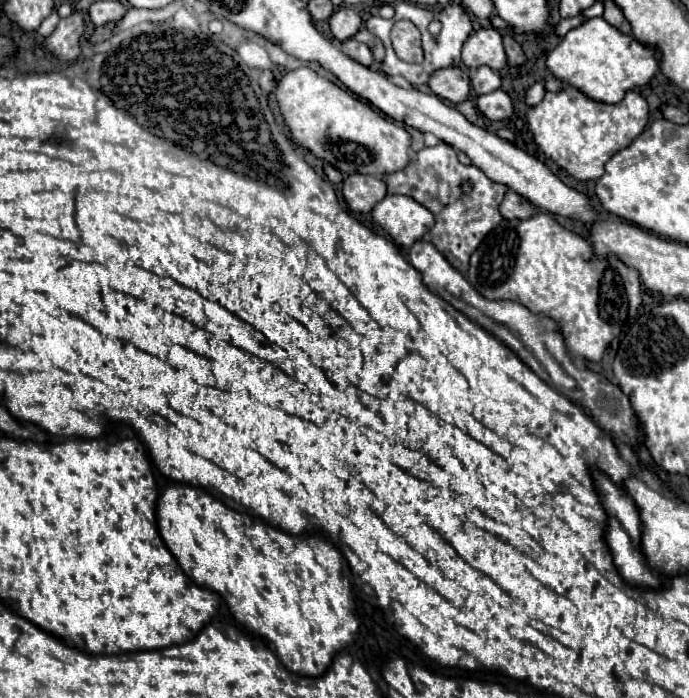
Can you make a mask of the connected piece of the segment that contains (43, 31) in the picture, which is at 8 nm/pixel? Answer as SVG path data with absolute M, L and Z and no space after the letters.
M53 11L51 16L47 17L40 25L40 27L37 29L37 33L40 35L47 37L53 33L55 28L57 27L57 24L60 21L60 17L57 14L56 11Z

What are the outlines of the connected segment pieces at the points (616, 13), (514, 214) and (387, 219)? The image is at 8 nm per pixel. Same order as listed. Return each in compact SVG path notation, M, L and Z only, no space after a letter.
M605 1L605 13L603 13L603 19L609 23L609 25L613 25L615 29L619 29L621 33L631 33L631 25L629 25L629 21L623 17L623 13L621 13L621 9L617 9L617 5L613 3L613 1Z
M509 189L499 211L505 219L529 219L535 213L535 207L529 205L529 201L525 201L521 195L517 195Z
M387 195L373 207L371 215L373 221L401 247L411 247L435 225L433 213L405 195Z

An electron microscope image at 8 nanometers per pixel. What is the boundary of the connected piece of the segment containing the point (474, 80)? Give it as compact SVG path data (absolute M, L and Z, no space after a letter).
M483 65L483 67L479 67L471 75L471 85L473 85L473 89L475 89L477 95L491 93L491 91L495 91L495 89L501 87L501 77L499 77L499 73L495 73L493 69L489 69L489 67Z

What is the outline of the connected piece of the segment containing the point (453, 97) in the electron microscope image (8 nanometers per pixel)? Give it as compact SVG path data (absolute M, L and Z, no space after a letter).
M443 67L431 73L429 89L451 103L461 103L469 97L469 77L459 67Z

